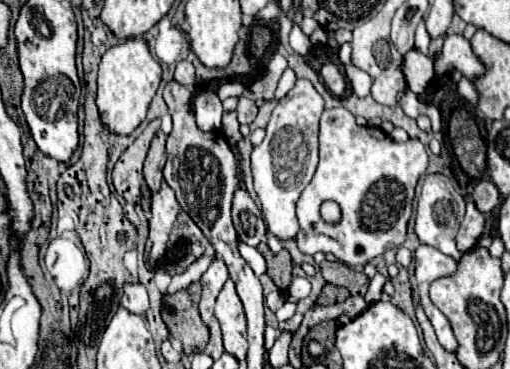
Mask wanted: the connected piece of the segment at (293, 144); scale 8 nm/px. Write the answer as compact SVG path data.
M297 80L295 86L287 92L287 96L277 102L277 106L271 114L271 120L267 124L265 140L257 148L253 148L253 152L251 152L251 172L253 172L253 180L255 180L255 192L261 200L261 210L263 210L263 218L267 222L267 228L277 238L295 238L295 234L299 230L299 224L297 224L297 218L295 218L295 202L315 174L317 130L319 130L321 112L323 112L321 94L313 88L313 84L309 80Z

